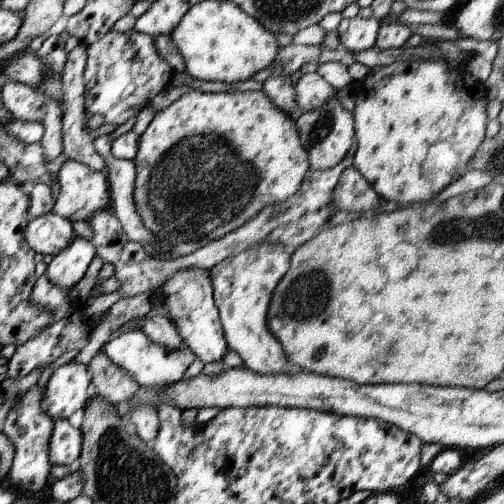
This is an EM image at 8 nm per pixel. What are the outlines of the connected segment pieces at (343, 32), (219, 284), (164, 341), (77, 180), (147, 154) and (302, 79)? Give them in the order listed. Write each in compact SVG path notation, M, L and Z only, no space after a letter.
M355 16L342 19L337 28L341 48L356 52L364 52L372 48L378 40L379 20L373 16L367 19Z
M269 241L248 248L240 254L224 258L210 269L213 297L218 308L220 322L230 349L238 352L243 366L256 374L288 374L296 371L288 364L288 356L279 340L267 325L271 299L275 288L288 272L291 264L291 250L284 244Z
M151 310L144 318L144 325L140 326L140 328L152 342L156 342L160 346L166 346L170 350L184 348L184 340L180 338L176 326L168 320L168 317L157 314L155 310Z
M70 159L64 160L64 164L58 170L58 182L60 182L60 193L56 196L53 211L60 216L71 220L71 222L88 220L100 210L110 208L110 188L106 173L92 170L88 165Z
M263 90L232 93L191 91L182 94L168 108L155 114L140 135L133 161L136 210L150 232L174 245L202 242L206 238L222 239L264 208L294 196L310 174L307 149L300 142L295 120L268 100Z
M318 72L297 75L294 80L296 102L304 113L324 106L337 95L336 88L328 84Z

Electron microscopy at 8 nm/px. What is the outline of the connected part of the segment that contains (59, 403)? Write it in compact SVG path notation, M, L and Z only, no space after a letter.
M74 360L52 372L44 402L54 422L68 419L76 410L85 408L92 395L90 378L87 367Z

